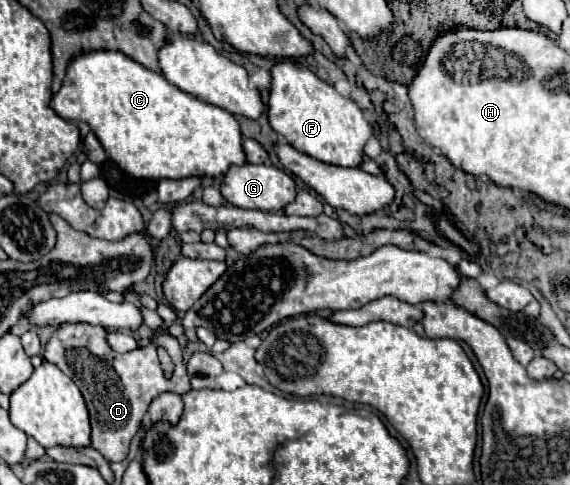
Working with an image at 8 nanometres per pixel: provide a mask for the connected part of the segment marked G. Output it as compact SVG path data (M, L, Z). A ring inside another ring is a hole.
M245 163L241 167L233 165L225 177L221 179L221 193L223 197L241 209L261 209L261 211L281 211L285 205L293 203L297 197L297 185L291 175L287 175L283 169L277 169L273 165L253 165Z

